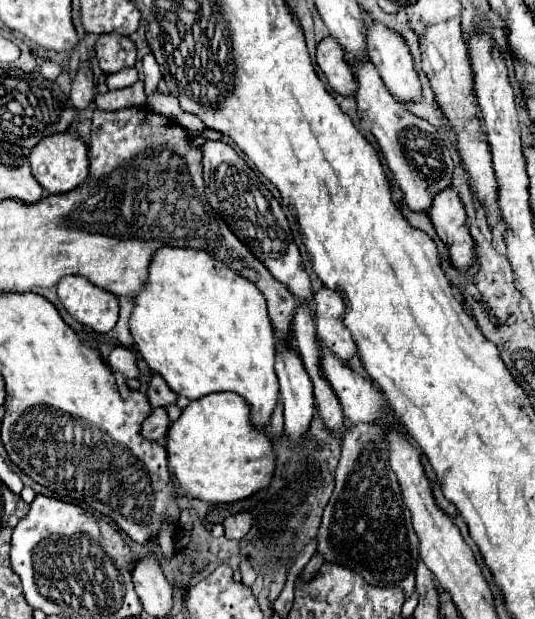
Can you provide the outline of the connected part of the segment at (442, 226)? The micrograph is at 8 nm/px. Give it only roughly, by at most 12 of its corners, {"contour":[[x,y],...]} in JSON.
{"contour":[[453,187],[427,215],[457,269],[475,271],[473,239]]}

